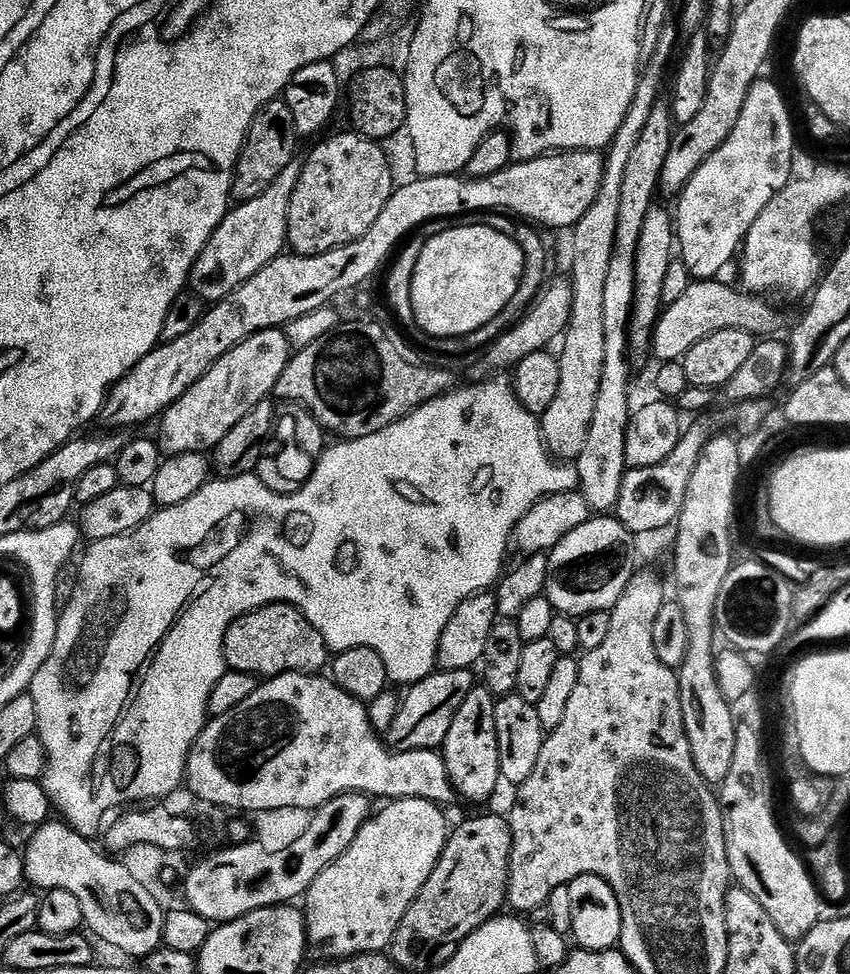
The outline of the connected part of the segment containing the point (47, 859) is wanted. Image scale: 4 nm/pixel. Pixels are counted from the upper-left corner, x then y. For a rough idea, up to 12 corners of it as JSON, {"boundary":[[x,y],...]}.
{"boundary":[[45,820],[24,879],[70,890],[87,931],[120,952],[159,948],[164,912],[89,837]]}

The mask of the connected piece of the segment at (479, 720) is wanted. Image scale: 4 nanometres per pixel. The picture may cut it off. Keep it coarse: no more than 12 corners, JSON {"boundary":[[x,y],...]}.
{"boundary":[[473,687],[442,741],[452,787],[490,799],[502,780],[493,693]]}

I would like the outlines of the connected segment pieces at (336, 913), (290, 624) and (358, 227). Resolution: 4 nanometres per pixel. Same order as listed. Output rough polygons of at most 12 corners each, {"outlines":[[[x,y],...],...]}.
{"outlines":[[[430,800],[361,823],[302,900],[306,940],[369,951],[439,860]],[[269,602],[222,633],[233,672],[319,673],[328,643],[292,604]],[[322,141],[292,185],[286,244],[362,239],[392,197],[383,147]]]}

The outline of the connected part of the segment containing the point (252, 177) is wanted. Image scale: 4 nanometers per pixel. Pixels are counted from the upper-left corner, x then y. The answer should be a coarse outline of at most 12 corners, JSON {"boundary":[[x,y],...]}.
{"boundary":[[283,98],[252,119],[231,199],[267,192],[292,163],[296,123]]}

